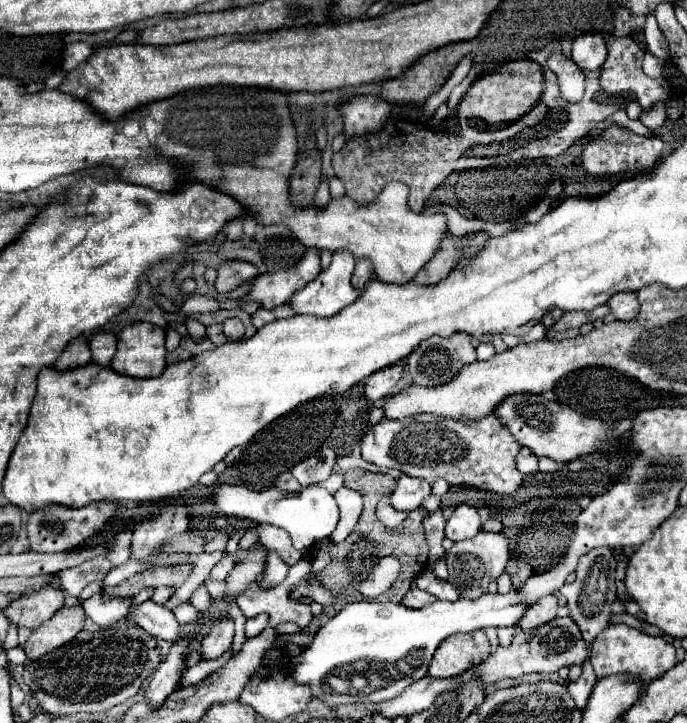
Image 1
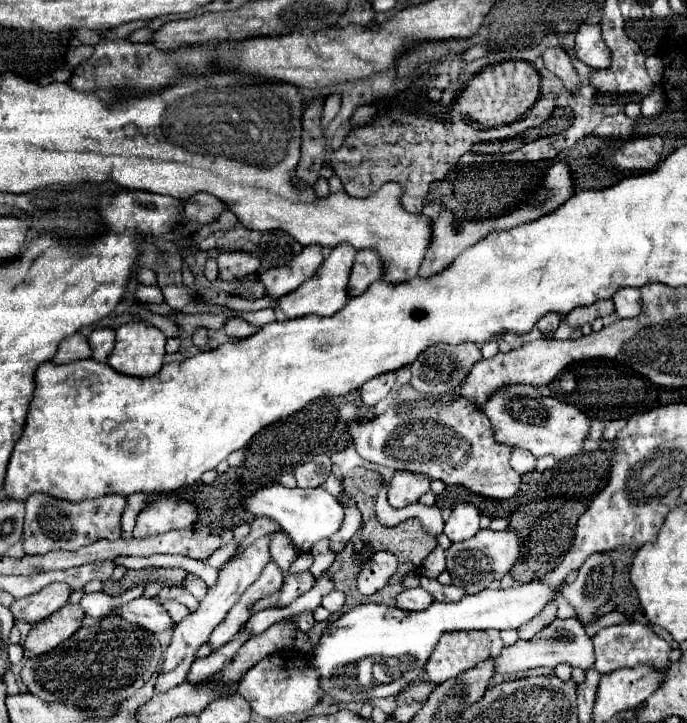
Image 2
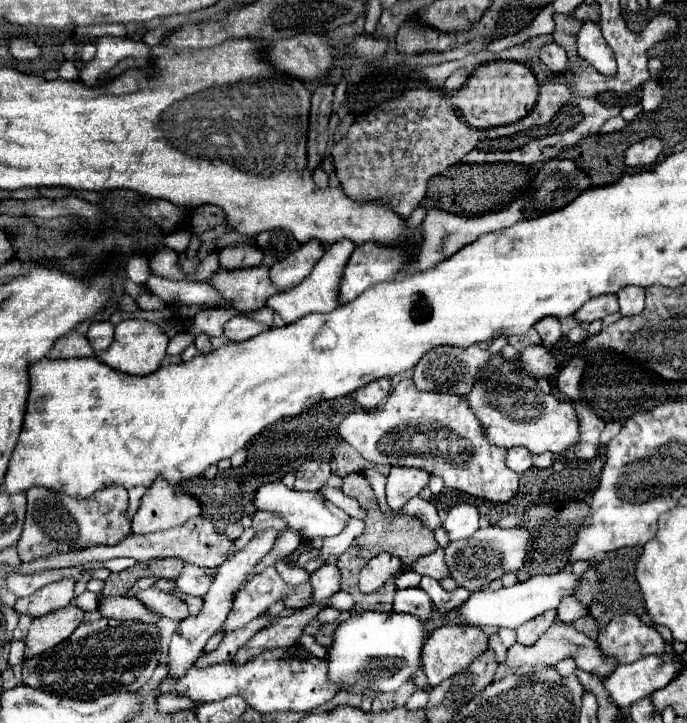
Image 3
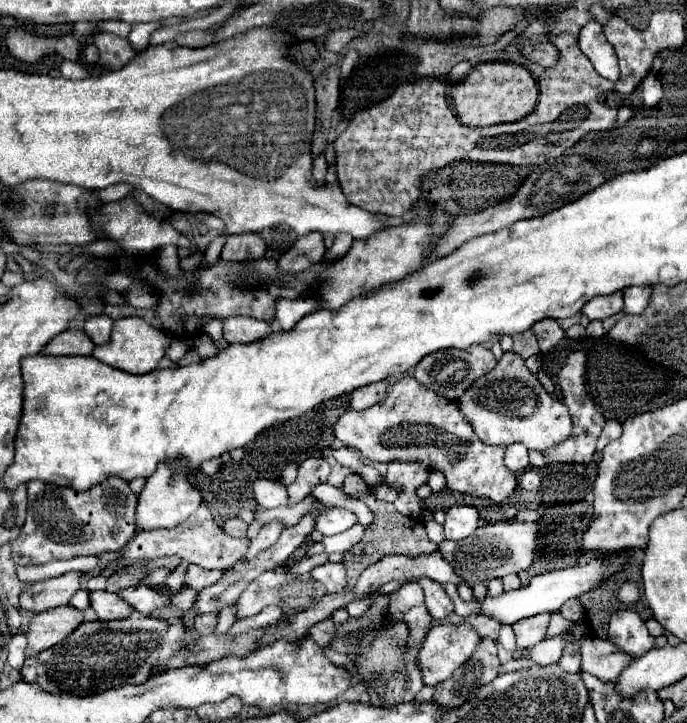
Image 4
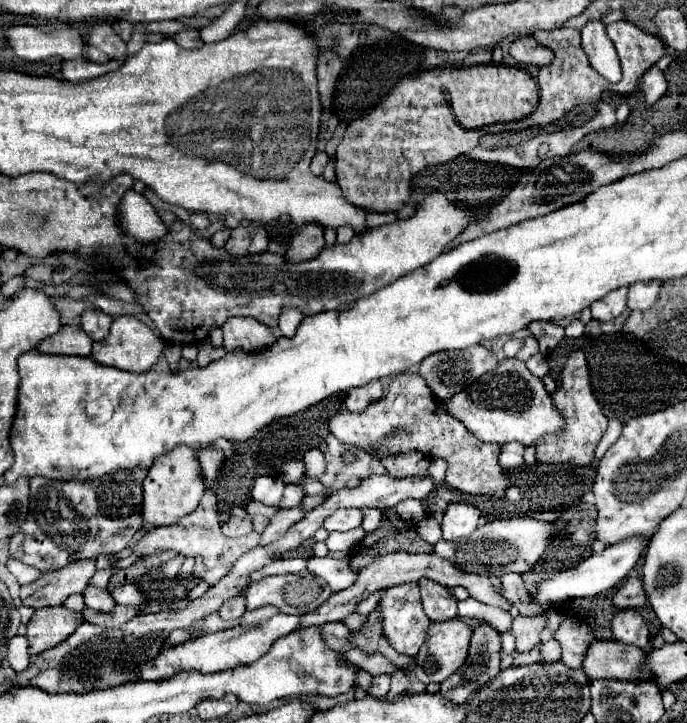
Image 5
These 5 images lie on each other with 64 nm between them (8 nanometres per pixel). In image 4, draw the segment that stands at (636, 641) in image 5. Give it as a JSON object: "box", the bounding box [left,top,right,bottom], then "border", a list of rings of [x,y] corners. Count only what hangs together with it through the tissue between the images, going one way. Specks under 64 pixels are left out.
{"box":[606,610,656,658],"border":[[[632,610],[612,614],[606,640],[634,658],[640,658],[656,648],[656,638],[648,632],[644,620]]]}

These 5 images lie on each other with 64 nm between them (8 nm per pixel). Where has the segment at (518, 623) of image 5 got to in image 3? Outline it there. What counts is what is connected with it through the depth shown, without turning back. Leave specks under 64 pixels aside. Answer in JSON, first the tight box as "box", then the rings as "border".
{"box":[516,610,556,646],"border":[[[548,610],[548,612],[544,612],[544,614],[536,616],[534,620],[522,624],[520,628],[516,628],[518,642],[520,642],[520,644],[526,644],[526,646],[534,644],[534,642],[540,638],[540,634],[544,634],[554,622],[556,622],[556,610]]]}

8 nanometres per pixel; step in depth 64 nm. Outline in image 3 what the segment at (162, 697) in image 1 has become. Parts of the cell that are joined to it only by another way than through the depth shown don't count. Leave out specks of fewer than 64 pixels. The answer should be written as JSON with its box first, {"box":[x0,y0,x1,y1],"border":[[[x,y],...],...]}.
{"box":[168,530,278,678],"border":[[[264,530],[260,534],[256,534],[248,546],[244,550],[240,550],[236,556],[232,556],[230,560],[226,560],[220,568],[218,568],[218,574],[208,590],[208,594],[202,598],[204,604],[202,604],[202,610],[196,614],[196,616],[188,616],[180,622],[176,634],[172,636],[172,642],[170,642],[170,648],[168,648],[168,678],[180,678],[188,672],[188,668],[194,666],[194,662],[198,660],[198,656],[202,654],[204,650],[204,644],[208,642],[208,638],[222,626],[222,622],[226,620],[226,614],[230,612],[232,608],[232,602],[238,594],[238,590],[244,586],[244,582],[248,580],[248,576],[252,574],[252,570],[256,568],[256,564],[274,548],[274,542],[276,542],[276,536],[278,532],[274,530]]]}

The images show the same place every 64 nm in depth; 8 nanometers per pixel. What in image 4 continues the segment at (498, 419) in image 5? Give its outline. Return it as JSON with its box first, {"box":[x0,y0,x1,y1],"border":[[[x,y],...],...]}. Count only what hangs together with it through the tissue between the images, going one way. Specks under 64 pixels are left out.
{"box":[458,352,572,450],"border":[[[504,352],[496,368],[476,380],[464,396],[458,400],[462,412],[476,426],[480,440],[492,446],[510,446],[514,442],[524,444],[528,450],[548,450],[566,442],[572,434],[572,418],[568,408],[552,398],[540,386],[536,374],[532,374],[524,360],[516,352]]]}

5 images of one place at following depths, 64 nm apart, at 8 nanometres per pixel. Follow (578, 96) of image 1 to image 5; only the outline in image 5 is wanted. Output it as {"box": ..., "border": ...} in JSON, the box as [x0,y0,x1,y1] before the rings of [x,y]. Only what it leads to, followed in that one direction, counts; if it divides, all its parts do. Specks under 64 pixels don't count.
{"box":[510,38,554,66],"border":[[[520,38],[512,42],[510,54],[516,58],[518,64],[532,64],[532,66],[546,66],[554,60],[554,52],[546,46],[540,46],[534,38]]]}

